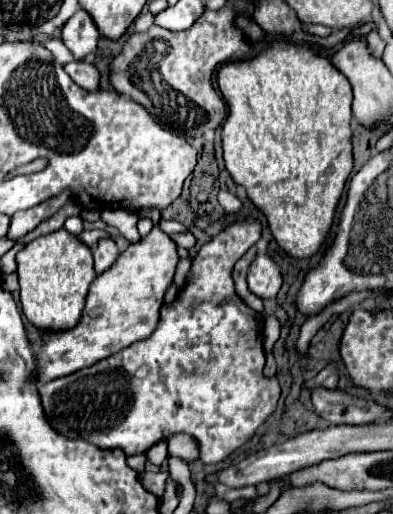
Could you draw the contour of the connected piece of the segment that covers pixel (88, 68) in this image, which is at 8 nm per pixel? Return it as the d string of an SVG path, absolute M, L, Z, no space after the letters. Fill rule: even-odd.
M70 61L64 65L66 73L76 81L76 85L80 85L86 91L96 91L98 89L98 81L100 81L100 73L92 63L86 61Z

